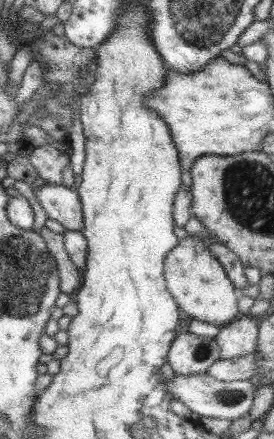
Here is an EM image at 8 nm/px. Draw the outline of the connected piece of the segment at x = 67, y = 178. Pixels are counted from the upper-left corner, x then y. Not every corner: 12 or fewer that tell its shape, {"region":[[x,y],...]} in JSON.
{"region":[[50,146],[28,157],[48,185],[70,187],[74,172],[68,155]]}

